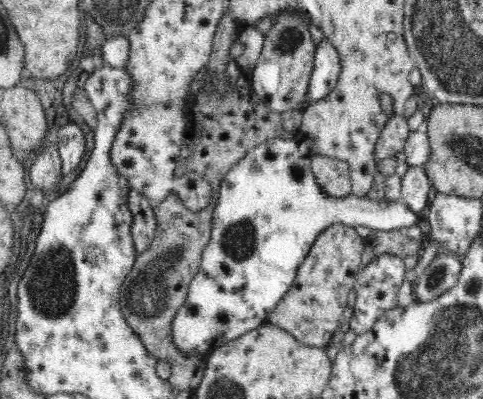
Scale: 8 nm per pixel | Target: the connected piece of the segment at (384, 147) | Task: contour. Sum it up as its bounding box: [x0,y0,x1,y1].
[373,94,409,163]

